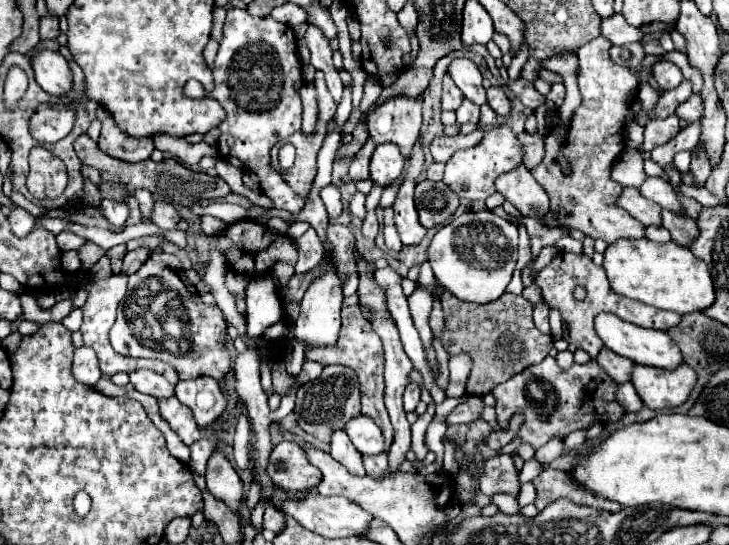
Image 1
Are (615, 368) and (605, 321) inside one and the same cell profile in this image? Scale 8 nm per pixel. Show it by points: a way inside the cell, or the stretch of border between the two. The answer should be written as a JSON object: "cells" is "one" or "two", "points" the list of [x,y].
{"cells":"two","points":[[604,347],[609,348],[612,352],[616,352],[616,354],[620,354],[620,356],[629,358],[633,363]]}

